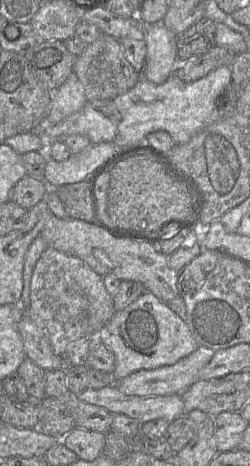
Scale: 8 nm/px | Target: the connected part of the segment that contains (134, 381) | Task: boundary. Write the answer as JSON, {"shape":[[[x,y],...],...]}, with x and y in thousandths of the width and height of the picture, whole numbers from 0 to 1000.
{"shape":[[[796,742],[772,758],[680,785],[552,794],[448,820],[488,843],[536,850],[728,848],[796,818],[796,798],[852,768],[860,753]]]}

